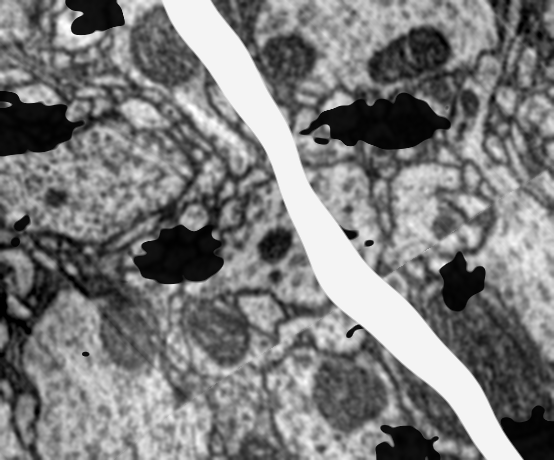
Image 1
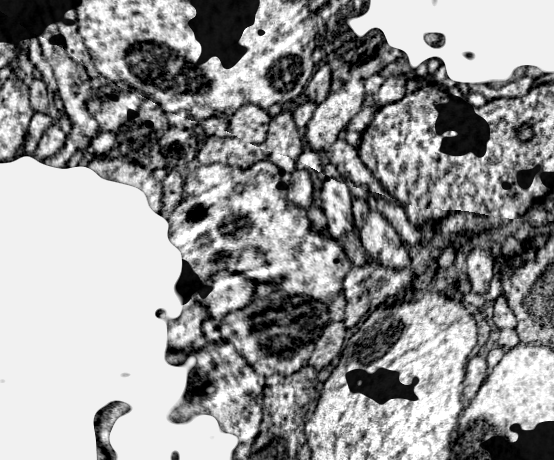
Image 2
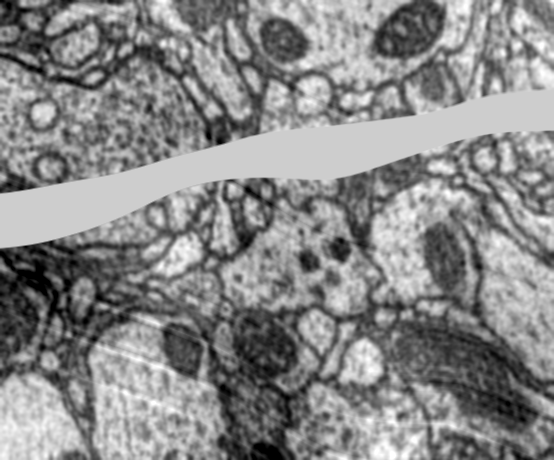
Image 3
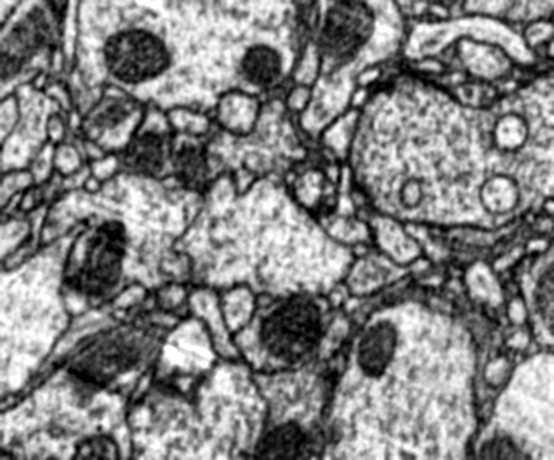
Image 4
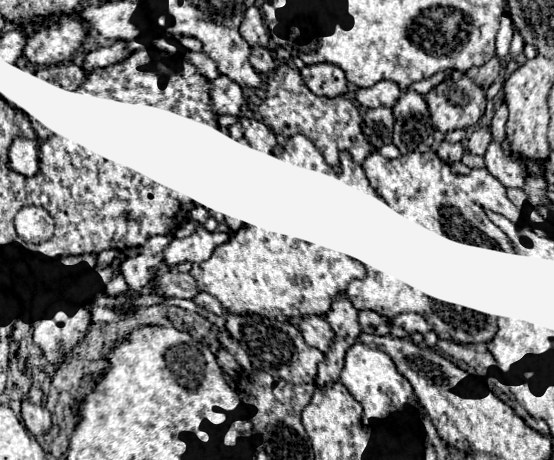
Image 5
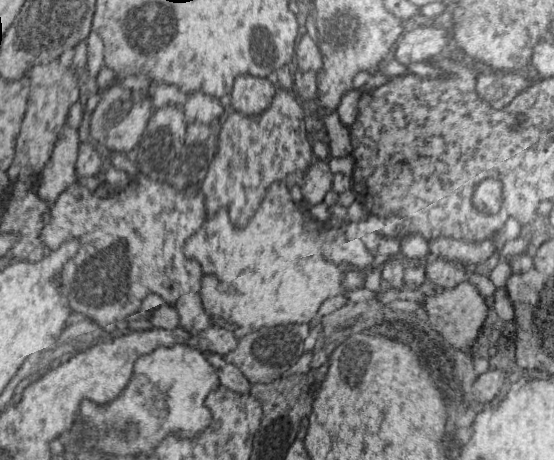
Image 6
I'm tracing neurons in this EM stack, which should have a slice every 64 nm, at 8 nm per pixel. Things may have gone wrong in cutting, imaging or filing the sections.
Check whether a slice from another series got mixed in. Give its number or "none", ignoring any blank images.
none

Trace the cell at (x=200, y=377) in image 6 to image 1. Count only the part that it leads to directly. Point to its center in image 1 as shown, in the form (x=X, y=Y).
(x=335, y=326)

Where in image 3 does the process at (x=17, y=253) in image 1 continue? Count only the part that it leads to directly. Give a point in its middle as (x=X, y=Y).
(x=83, y=293)

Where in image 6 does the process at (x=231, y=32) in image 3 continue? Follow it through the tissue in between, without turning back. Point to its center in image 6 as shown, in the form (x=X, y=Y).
(x=308, y=56)

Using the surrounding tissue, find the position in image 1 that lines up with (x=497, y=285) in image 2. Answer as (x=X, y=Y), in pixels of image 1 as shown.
(x=7, y=299)

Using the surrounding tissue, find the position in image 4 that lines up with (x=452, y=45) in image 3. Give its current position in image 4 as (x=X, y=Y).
(x=99, y=80)

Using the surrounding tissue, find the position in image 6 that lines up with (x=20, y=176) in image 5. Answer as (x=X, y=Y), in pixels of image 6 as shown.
(x=523, y=136)

